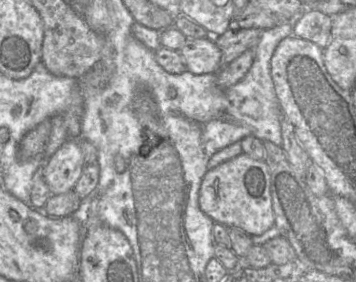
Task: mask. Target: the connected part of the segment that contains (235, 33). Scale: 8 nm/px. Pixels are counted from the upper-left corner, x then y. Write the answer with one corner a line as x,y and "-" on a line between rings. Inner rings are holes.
235,25
217,37
216,45
221,51
222,67
230,64
247,50
254,50
262,32
259,28
238,28

